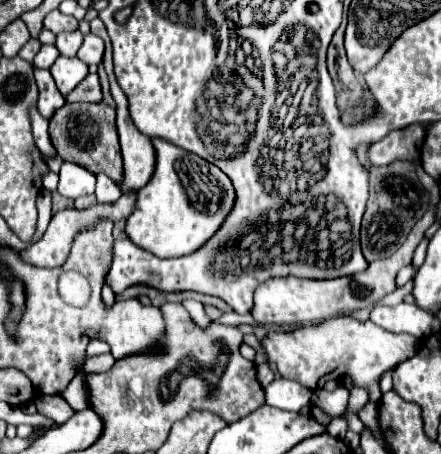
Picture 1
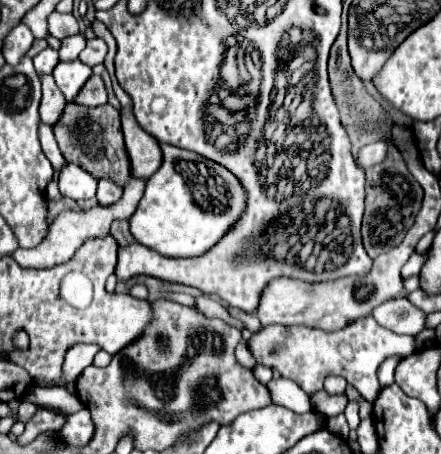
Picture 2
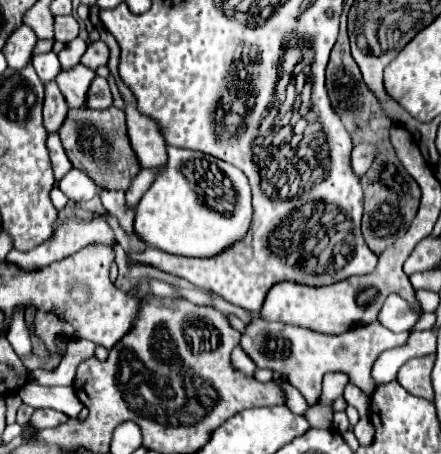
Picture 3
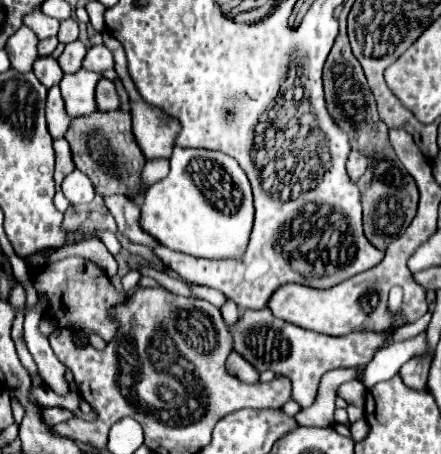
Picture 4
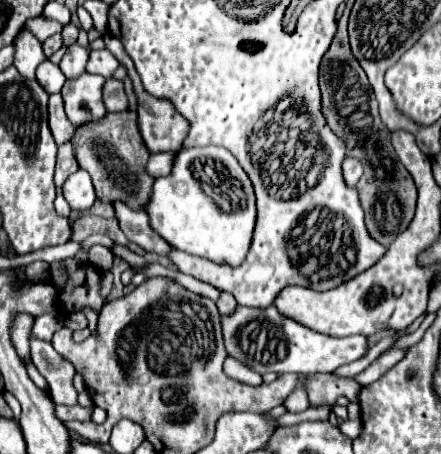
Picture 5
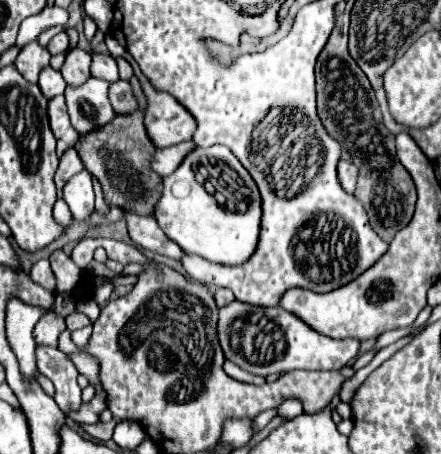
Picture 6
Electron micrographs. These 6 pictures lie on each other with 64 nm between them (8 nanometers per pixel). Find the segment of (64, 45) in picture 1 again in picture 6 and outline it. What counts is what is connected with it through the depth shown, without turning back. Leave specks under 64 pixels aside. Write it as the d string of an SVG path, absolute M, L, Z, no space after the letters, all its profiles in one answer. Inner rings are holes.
M76 46L68 50L66 62L62 64L60 72L70 86L78 86L90 78L90 64L92 64L92 54Z

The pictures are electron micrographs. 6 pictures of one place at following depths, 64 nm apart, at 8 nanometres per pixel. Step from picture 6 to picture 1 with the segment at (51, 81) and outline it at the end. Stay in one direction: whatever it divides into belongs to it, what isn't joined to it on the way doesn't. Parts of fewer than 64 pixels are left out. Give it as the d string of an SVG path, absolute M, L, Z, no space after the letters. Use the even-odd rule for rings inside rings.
M42 44L42 48L38 50L38 54L36 54L36 58L34 58L34 64L36 64L38 68L50 68L52 62L54 62L58 56L60 56L60 52L58 52L56 46Z

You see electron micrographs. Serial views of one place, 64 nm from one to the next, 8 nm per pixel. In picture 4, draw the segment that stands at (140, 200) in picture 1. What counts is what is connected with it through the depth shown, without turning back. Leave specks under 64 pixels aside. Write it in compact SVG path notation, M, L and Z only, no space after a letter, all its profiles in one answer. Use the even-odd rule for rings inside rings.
M174 148L170 156L170 174L146 190L146 202L140 204L140 226L146 234L156 238L162 246L198 256L198 258L240 258L246 250L248 236L254 222L254 206L252 206L252 190L244 170L220 152L210 150L184 150ZM198 158L212 158L216 164L224 168L224 172L232 178L236 188L242 188L242 202L232 214L224 214L212 206L212 202L196 188L190 172L190 164Z

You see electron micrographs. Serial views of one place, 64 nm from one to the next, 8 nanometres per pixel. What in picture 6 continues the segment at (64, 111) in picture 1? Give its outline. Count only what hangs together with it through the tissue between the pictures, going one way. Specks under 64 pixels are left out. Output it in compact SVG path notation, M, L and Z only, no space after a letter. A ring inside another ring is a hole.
M140 110L132 114L116 114L116 120L112 120L112 124L96 128L96 132L90 132L88 136L80 136L76 142L76 152L80 154L84 168L100 182L106 204L112 200L114 206L126 212L152 216L154 206L160 198L162 178L150 168L156 148L150 142L142 120L144 116Z

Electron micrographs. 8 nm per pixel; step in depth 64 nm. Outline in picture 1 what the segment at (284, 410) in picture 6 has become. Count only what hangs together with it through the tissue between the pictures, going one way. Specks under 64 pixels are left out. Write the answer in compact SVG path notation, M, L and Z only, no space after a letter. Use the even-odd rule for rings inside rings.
M336 318L330 322L324 322L320 326L310 326L310 328L300 328L294 332L268 332L266 340L262 340L268 358L272 364L276 364L278 372L282 378L288 380L296 380L302 386L306 386L308 390L320 390L324 386L326 380L342 380L344 376L352 376L356 386L364 386L370 392L370 400L380 400L380 388L378 388L378 378L390 370L396 368L398 364L402 364L404 360L412 358L418 350L418 338L414 338L412 334L386 332L380 326L376 326L374 322L358 322L354 318Z

